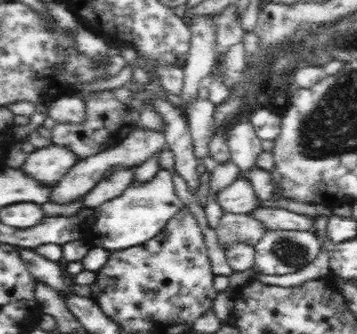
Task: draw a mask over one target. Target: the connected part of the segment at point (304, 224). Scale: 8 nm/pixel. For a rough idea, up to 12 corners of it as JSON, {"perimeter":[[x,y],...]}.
{"perimeter":[[257,206],[251,214],[266,231],[310,231],[311,217]]}

